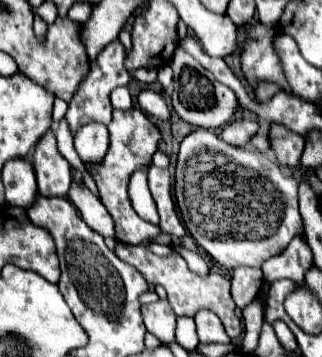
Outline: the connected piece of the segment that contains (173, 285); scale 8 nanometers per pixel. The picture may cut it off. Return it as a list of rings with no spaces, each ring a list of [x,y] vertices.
[[[118,243],[116,245],[116,255],[122,261],[134,265],[150,285],[162,285],[166,289],[168,301],[170,301],[170,305],[172,305],[172,309],[178,317],[194,317],[200,309],[208,309],[208,311],[218,315],[218,319],[226,327],[226,333],[232,339],[242,335],[242,321],[234,313],[236,305],[234,305],[232,295],[230,295],[230,281],[226,277],[222,277],[218,273],[208,273],[206,277],[200,277],[200,275],[196,275],[188,269],[186,261],[178,253],[172,253],[168,257],[158,257],[148,247],[142,247],[142,245]]]

